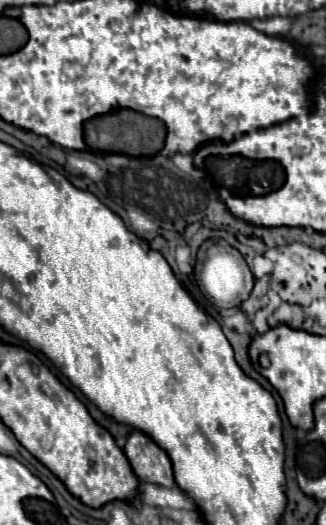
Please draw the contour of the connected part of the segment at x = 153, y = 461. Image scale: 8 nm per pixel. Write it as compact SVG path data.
M133 431L123 451L139 481L155 483L161 487L175 487L173 469L167 453L147 435L143 435L141 431Z

